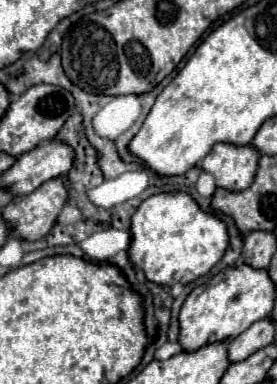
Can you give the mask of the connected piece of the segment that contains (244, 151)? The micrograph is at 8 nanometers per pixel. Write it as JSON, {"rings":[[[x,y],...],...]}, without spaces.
{"rings":[[[218,142],[210,154],[200,162],[200,168],[216,178],[216,184],[226,190],[244,190],[256,178],[256,166],[260,152],[248,146],[232,146],[228,142]]]}

